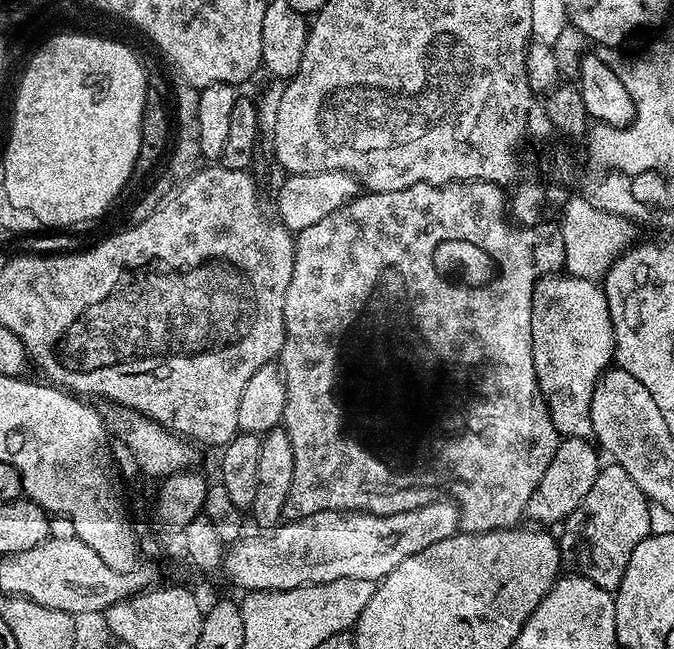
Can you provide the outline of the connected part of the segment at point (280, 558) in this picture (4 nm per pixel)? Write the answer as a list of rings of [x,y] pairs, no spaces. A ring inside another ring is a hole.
[[[440,498],[444,500],[432,500],[429,504],[424,504],[421,508],[412,508],[401,510],[398,512],[391,512],[389,516],[378,516],[370,512],[315,512],[309,516],[304,516],[301,520],[288,520],[281,523],[279,526],[273,527],[267,534],[260,534],[264,536],[248,536],[235,541],[231,545],[232,548],[223,553],[222,571],[237,584],[238,587],[244,588],[248,592],[289,592],[295,588],[304,588],[308,584],[325,584],[326,582],[334,582],[338,578],[358,578],[359,580],[371,580],[379,582],[384,577],[390,574],[390,570],[394,570],[394,566],[398,566],[398,562],[406,562],[406,558],[410,558],[414,554],[418,554],[426,546],[430,546],[434,542],[442,542],[442,538],[450,538],[457,535],[460,528],[460,510],[455,503],[448,498]]]

